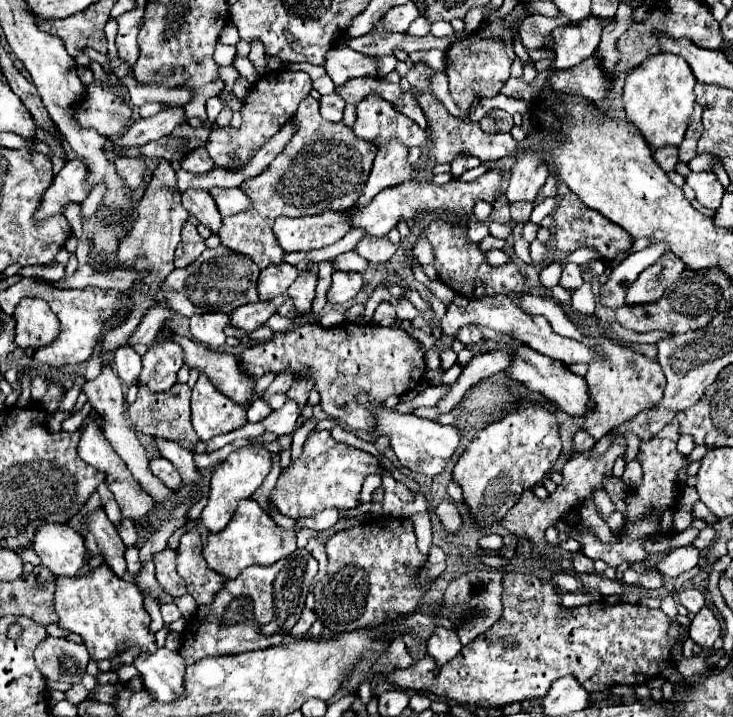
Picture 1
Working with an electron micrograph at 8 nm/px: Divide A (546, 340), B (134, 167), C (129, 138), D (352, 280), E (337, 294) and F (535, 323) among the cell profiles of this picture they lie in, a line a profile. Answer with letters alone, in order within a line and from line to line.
A F
B
C
D E

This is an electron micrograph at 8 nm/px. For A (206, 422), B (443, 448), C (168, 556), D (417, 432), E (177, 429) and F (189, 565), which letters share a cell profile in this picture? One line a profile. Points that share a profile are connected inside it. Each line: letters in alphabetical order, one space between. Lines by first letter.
A
B D
C
E
F

